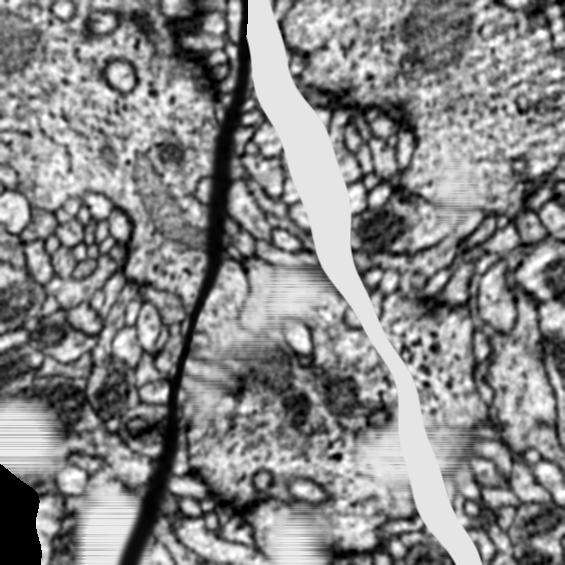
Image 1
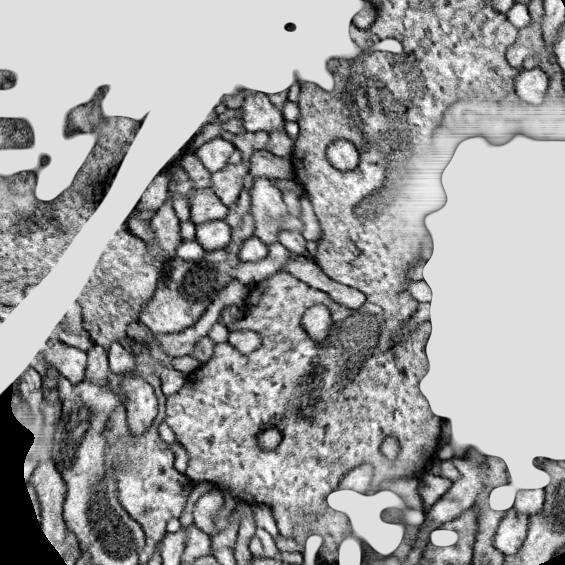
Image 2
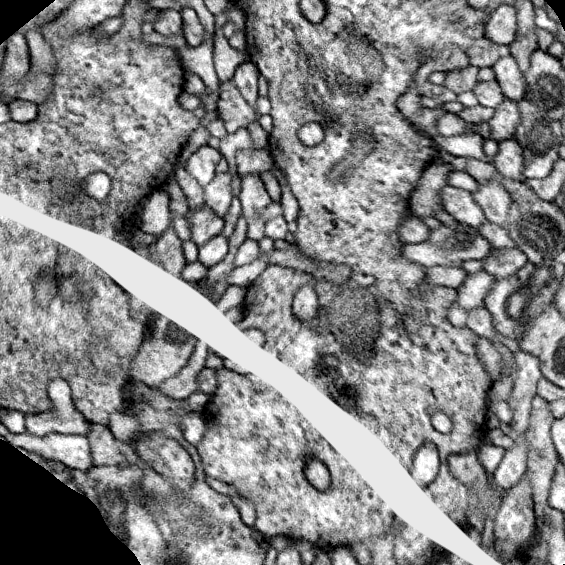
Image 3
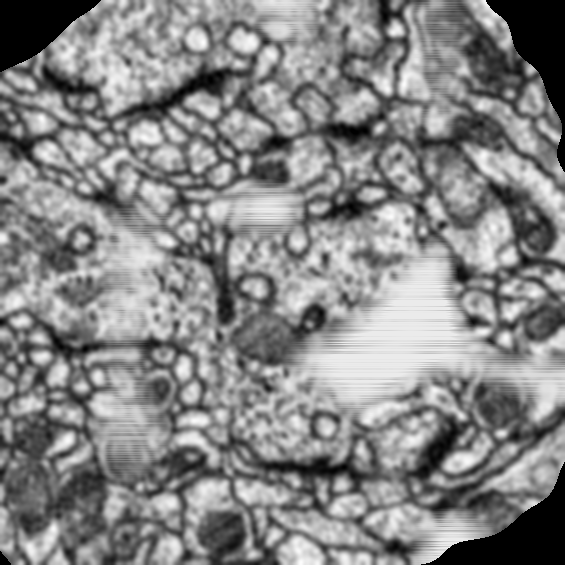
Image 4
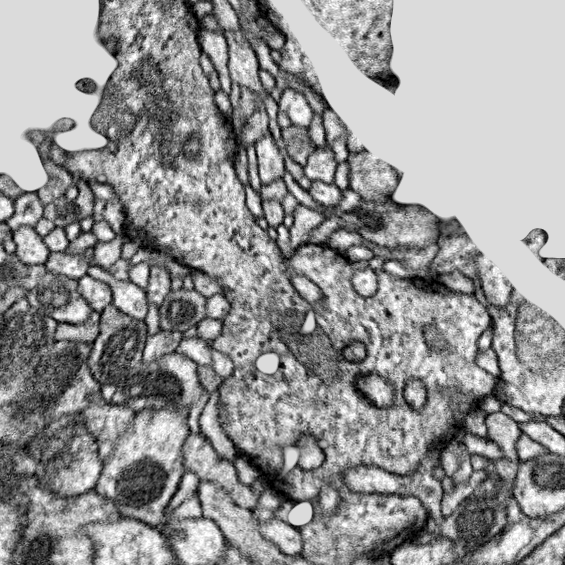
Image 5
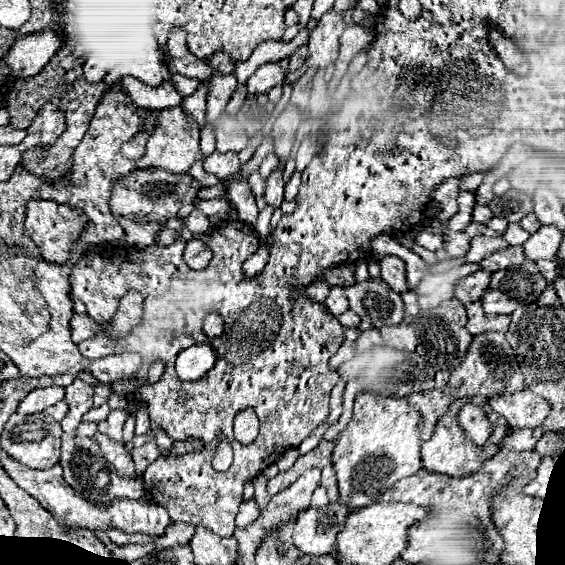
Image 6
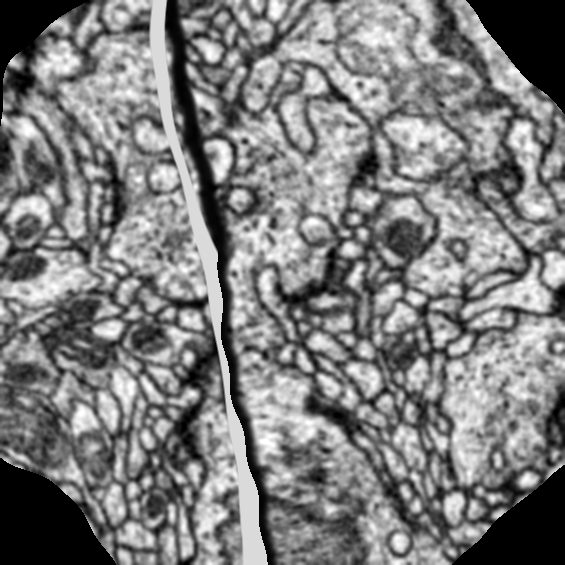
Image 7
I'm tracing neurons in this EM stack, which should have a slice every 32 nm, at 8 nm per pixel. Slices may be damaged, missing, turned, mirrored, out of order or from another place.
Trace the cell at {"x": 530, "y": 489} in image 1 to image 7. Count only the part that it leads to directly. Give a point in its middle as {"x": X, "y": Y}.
{"x": 256, "y": 1}

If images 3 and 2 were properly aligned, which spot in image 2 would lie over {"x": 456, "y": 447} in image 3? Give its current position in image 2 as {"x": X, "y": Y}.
{"x": 396, "y": 473}

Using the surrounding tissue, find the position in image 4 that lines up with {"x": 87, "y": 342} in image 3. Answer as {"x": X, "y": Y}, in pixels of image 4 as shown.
{"x": 304, "y": 87}

